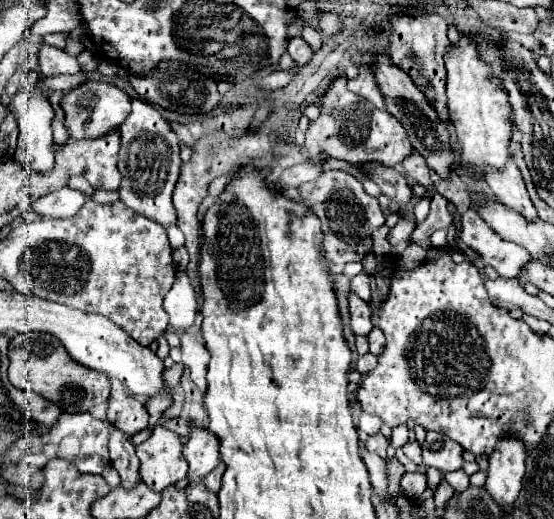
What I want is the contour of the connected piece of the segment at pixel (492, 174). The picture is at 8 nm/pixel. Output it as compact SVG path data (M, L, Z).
M512 160L506 164L502 172L488 168L486 178L488 178L486 182L490 186L490 192L496 196L498 202L504 202L504 206L508 206L510 210L516 210L528 220L538 220L536 208L530 202L530 196L526 192L522 174Z

